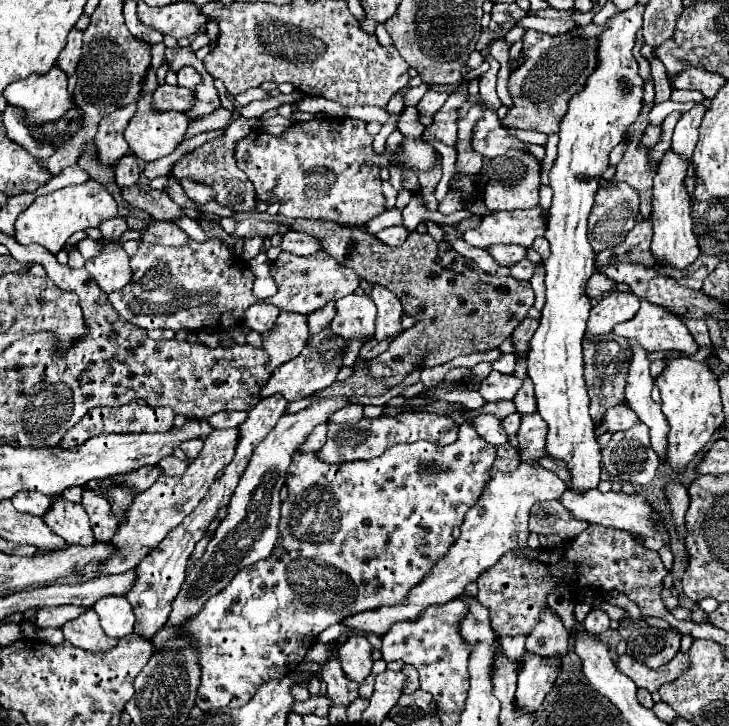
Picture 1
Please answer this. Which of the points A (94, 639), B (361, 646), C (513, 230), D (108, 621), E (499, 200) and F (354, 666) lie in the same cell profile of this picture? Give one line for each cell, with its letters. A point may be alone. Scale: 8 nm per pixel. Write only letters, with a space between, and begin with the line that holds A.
A
B F
C
D
E

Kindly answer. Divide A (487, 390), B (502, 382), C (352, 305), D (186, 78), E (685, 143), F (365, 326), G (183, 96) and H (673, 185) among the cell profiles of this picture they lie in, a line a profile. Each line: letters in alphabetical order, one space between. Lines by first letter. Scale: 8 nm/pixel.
A B
C F
D
E
G
H

